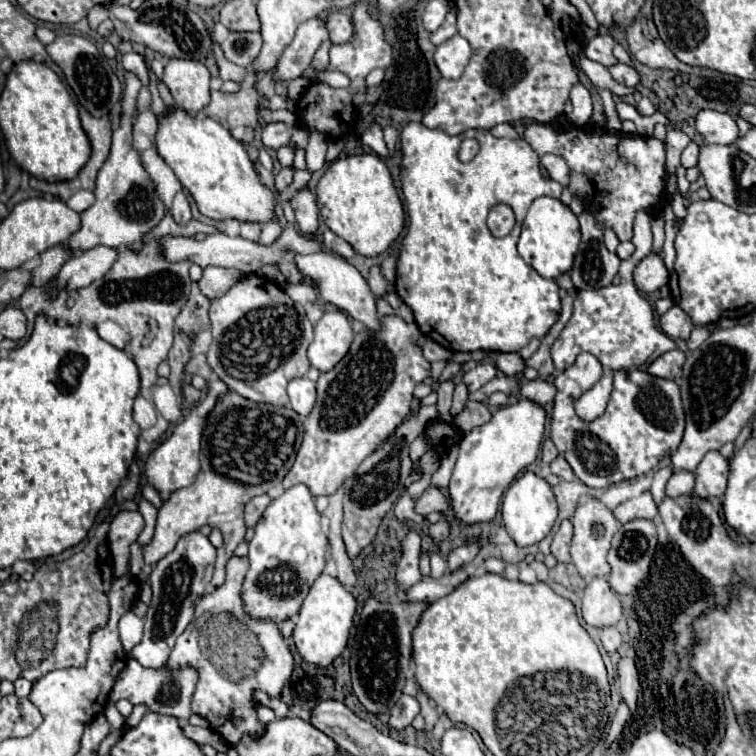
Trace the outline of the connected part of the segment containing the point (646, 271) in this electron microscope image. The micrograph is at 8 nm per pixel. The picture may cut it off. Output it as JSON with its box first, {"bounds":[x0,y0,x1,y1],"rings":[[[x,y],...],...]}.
{"bounds":[633,254,667,294],"rings":[[[649,254],[647,258],[643,258],[633,272],[633,280],[641,294],[657,292],[667,284],[667,268],[663,264],[663,258],[657,254]]]}

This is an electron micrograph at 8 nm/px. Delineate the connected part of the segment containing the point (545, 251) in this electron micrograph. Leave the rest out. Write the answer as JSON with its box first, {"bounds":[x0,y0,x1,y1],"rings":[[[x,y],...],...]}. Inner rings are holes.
{"bounds":[517,196,581,278],"rings":[[[539,196],[529,206],[529,212],[521,226],[521,240],[517,244],[517,250],[521,258],[535,268],[543,278],[559,278],[561,274],[569,272],[573,266],[575,252],[581,242],[581,230],[577,216],[565,206],[561,200],[551,196]]]}

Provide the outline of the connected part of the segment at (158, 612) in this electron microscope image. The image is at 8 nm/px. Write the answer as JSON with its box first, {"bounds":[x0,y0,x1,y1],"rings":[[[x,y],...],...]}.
{"bounds":[131,532,215,670],"rings":[[[189,532],[189,534],[181,536],[175,550],[169,552],[163,560],[159,560],[155,564],[155,568],[151,572],[153,598],[149,604],[149,612],[145,616],[143,640],[131,652],[131,656],[141,666],[153,668],[153,670],[167,666],[167,660],[171,656],[177,636],[193,620],[195,604],[205,594],[205,588],[211,582],[213,568],[215,568],[215,548],[201,532]]]}

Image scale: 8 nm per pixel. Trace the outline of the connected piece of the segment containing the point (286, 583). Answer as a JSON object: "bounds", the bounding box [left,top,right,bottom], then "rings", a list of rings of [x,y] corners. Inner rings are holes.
{"bounds":[243,484,327,620],"rings":[[[305,484],[287,488],[275,498],[255,526],[255,536],[249,542],[249,572],[243,582],[245,610],[253,618],[287,620],[293,618],[315,578],[325,566],[327,536],[321,530],[321,514],[315,508],[313,496]]]}

